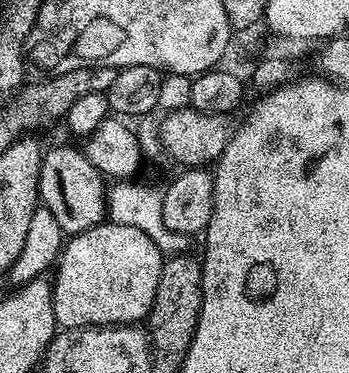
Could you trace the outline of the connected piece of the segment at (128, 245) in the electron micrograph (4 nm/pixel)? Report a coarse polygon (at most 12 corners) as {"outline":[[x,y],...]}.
{"outline":[[136,226],[65,241],[62,328],[137,325],[164,253]]}

